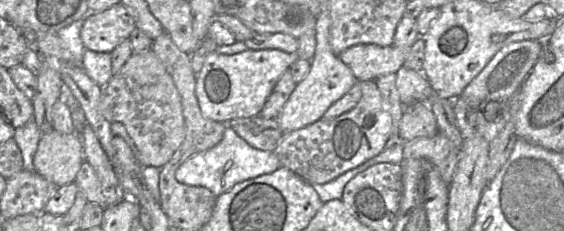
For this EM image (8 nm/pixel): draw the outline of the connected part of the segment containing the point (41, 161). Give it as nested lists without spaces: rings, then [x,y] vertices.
[[[53,129],[41,134],[34,155],[35,171],[59,188],[75,181],[84,161],[79,133],[64,134]]]

